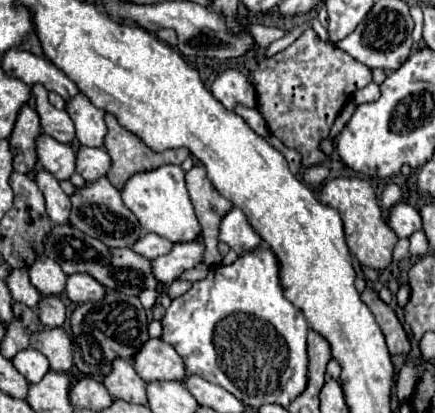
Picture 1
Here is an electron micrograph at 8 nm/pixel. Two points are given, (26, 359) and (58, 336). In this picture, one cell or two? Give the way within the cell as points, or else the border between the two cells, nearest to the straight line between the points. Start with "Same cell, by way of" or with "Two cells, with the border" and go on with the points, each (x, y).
Two cells, with the border (30, 347), (44, 354), (47, 360), (49, 360), (52, 369)

